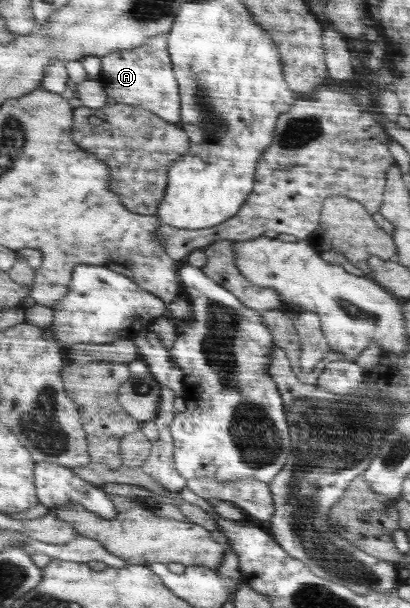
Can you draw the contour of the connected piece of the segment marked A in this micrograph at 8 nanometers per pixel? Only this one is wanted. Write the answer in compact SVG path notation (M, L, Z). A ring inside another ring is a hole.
M157 34L137 48L116 50L102 60L103 75L100 80L111 102L135 105L155 113L171 124L180 125L179 86L167 48L167 34Z

